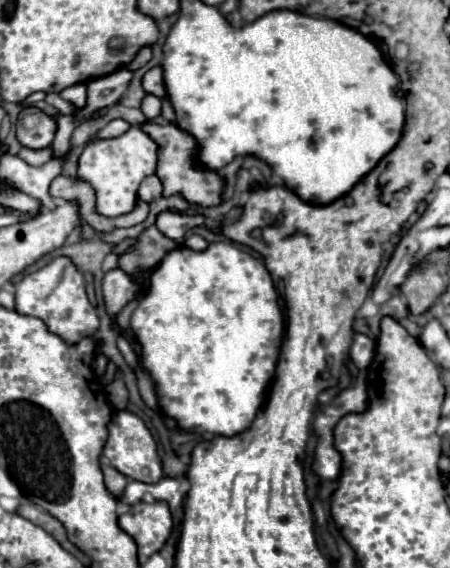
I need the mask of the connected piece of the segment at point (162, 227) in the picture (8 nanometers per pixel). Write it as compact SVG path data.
M160 212L156 216L156 228L170 240L184 244L184 236L186 230L194 228L194 226L202 226L204 224L204 216L184 216L178 212Z

